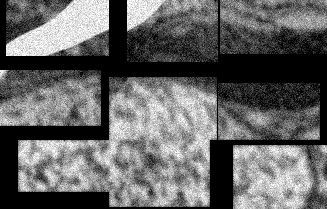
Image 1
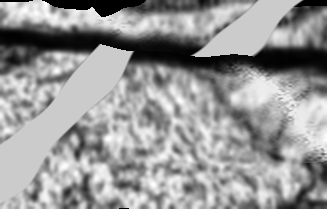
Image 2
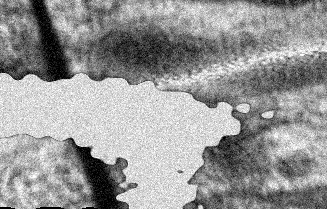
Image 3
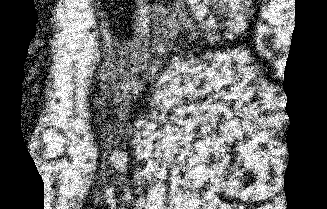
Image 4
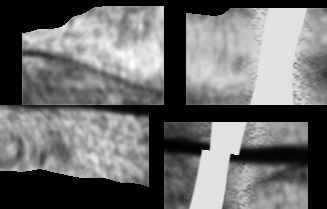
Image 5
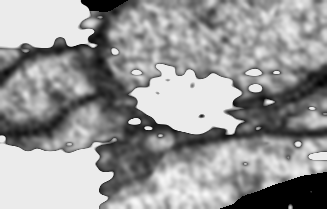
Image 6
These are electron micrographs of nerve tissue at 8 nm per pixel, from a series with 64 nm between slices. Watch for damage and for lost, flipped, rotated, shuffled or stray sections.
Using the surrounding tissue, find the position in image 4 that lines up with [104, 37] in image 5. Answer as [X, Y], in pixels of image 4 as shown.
[61, 176]

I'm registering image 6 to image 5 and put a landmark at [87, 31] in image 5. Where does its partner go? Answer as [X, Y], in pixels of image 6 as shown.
[292, 168]

